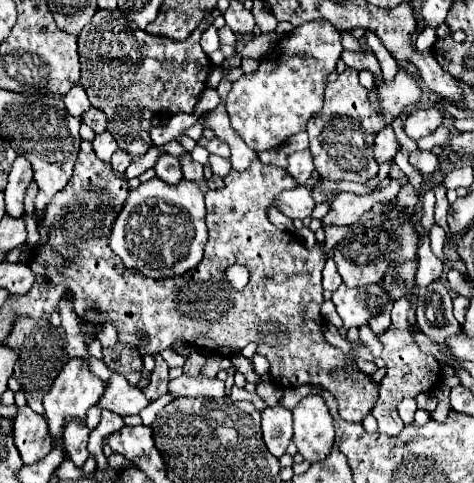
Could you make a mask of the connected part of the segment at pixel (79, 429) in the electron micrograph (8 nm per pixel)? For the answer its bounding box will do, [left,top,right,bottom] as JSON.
[63,419,89,467]

